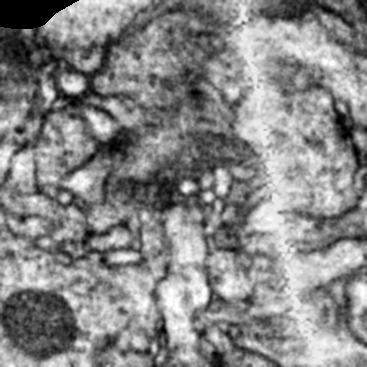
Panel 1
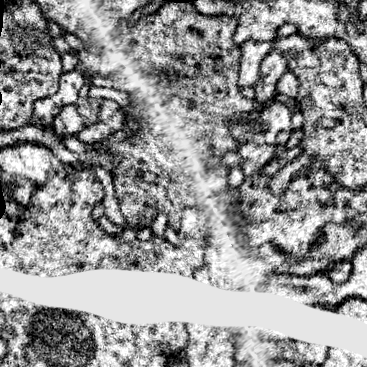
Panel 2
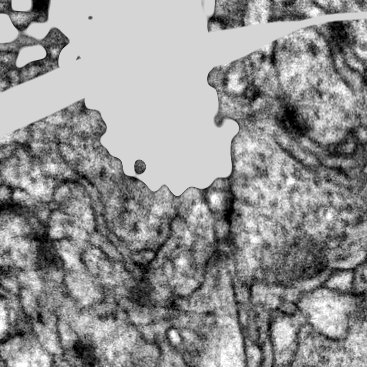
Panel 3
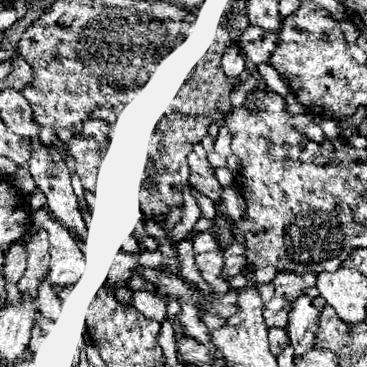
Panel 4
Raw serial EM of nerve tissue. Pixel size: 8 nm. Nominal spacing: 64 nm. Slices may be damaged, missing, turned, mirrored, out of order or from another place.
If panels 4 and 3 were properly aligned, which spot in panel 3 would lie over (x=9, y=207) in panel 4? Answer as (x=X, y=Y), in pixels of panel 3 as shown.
(x=24, y=236)

